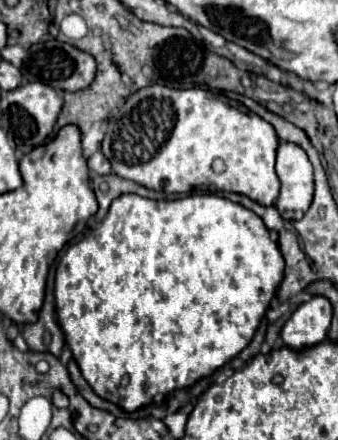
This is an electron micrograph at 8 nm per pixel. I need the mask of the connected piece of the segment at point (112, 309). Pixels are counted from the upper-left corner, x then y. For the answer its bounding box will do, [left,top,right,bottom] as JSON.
[55,194,285,412]

